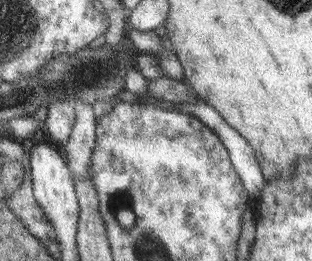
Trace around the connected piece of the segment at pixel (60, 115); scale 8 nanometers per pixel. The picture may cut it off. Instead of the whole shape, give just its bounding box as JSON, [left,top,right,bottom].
[44,100,77,147]

